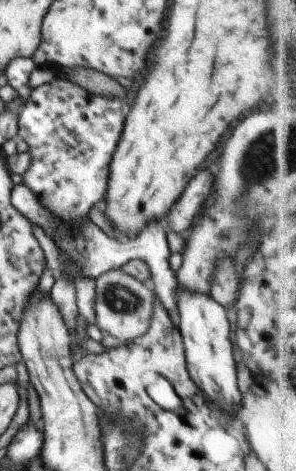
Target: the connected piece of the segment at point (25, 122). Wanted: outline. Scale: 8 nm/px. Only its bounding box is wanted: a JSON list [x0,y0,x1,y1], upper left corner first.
[17,74,124,228]

